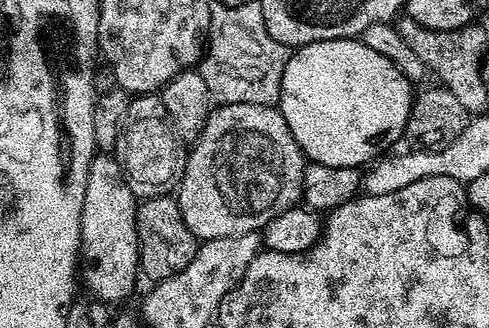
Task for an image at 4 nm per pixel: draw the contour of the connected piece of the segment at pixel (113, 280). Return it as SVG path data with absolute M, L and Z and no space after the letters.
M107 153L96 154L90 163L90 175L85 183L85 203L81 207L81 239L79 252L81 254L81 281L87 284L87 289L99 301L108 301L115 305L123 301L135 289L135 276L140 276L139 264L139 232L135 226L137 198L133 190L123 180L123 171L119 162Z

